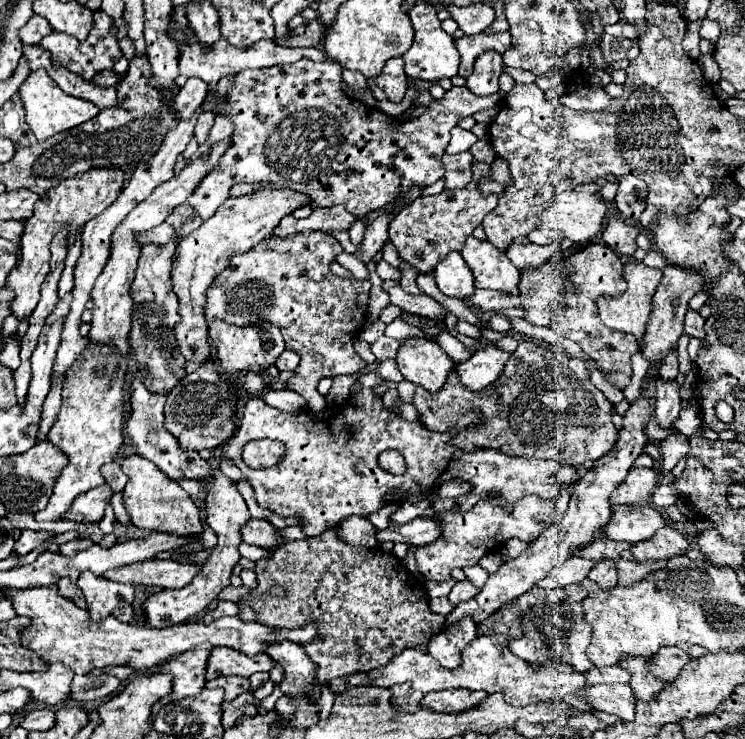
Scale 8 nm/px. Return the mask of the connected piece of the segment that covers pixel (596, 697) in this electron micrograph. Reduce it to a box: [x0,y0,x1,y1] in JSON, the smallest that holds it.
[587,684,635,720]

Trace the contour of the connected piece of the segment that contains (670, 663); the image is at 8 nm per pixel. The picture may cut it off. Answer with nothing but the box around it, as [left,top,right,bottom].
[647,646,689,682]

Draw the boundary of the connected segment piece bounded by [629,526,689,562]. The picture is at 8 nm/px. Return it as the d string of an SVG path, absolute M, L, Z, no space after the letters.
M665 526L649 540L635 542L629 550L637 562L645 562L645 560L659 560L659 558L681 554L689 550L689 542L677 530L673 530L671 526Z

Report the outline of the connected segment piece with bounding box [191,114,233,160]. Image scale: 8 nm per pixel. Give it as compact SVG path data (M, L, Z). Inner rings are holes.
M215 116L215 124L213 124L213 130L209 134L209 140L199 146L199 150L193 154L191 160L195 160L197 156L201 156L201 152L205 152L205 148L209 148L209 144L213 144L213 140L223 140L223 138L229 138L233 134L233 120L229 116Z

